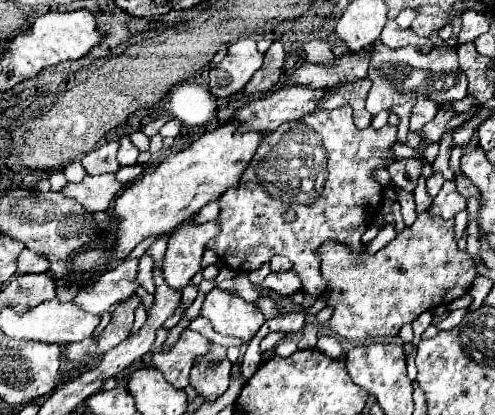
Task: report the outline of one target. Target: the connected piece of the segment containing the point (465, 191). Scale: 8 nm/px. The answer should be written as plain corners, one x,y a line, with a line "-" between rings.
457,174
454,180
456,183
456,189
459,190
459,194
463,194
465,198
469,198
469,196
479,196
477,186
475,186
465,174

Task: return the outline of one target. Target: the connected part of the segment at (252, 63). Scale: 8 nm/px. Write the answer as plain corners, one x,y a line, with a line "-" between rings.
243,38
231,44
227,56
209,70
209,90
215,98
229,98
243,90
251,76
261,68
263,54
257,52
255,40

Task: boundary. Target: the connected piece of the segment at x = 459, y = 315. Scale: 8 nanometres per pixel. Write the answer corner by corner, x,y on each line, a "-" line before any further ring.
469,308
466,309
457,309
451,312
449,315
445,316
441,322
434,324
440,331
441,330
450,330
451,328
457,326
467,314

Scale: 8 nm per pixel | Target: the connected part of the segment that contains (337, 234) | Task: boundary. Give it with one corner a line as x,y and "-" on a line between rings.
341,106
337,110
319,110
319,112
313,112
313,114
307,114
299,120
293,120
289,124
283,124
279,126
279,130
267,134
267,138
263,140
263,144
259,146
257,154
253,156
251,164
247,166
247,170
243,172
241,176
241,182
237,188
229,188
221,198
219,198
219,234
215,238
211,238
211,242
207,242
207,248
209,250
215,250
221,258
221,262
231,268
231,270
237,270
237,272
251,272
251,270
257,270
261,268
263,264
269,264
273,256
287,256
291,262
293,262
293,270
301,276
303,280
303,290
309,294
309,296
315,296
319,298
319,294
325,292
327,284
321,276
321,262
319,262
319,256
317,256
317,250
323,242
327,240
333,240
333,242
339,242
339,244
345,244
349,246
349,250
363,250
363,244
361,244
361,236
365,234
367,226
373,224
375,220
375,210
379,206
379,202
383,202
383,186
375,180
373,172
377,168
387,168
391,162
395,162
393,158
393,152
391,152
391,146
395,144
397,140
397,128
393,126
383,126
381,130
375,130
375,128
365,128
365,130
357,130
357,126
353,124
353,110
351,106

